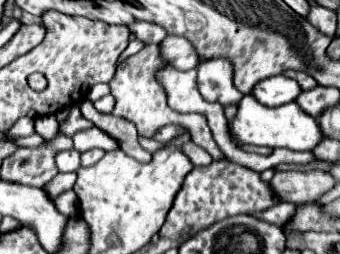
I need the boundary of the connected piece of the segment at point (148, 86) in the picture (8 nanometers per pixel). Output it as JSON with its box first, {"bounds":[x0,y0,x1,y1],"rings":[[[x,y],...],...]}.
{"bounds":[110,45,226,159],"rings":[[[144,45],[136,55],[132,55],[130,59],[126,59],[118,69],[116,69],[116,75],[114,79],[110,81],[110,89],[112,89],[112,95],[116,99],[116,105],[114,105],[114,111],[112,115],[116,117],[122,117],[126,121],[132,121],[138,129],[138,135],[140,137],[148,137],[152,139],[154,133],[168,125],[168,123],[176,123],[176,125],[182,125],[182,127],[188,127],[192,131],[192,141],[196,145],[200,145],[202,149],[206,149],[212,159],[226,159],[226,155],[218,149],[212,133],[210,133],[210,127],[208,127],[208,121],[204,115],[182,115],[182,113],[176,113],[168,107],[166,103],[166,95],[164,95],[164,89],[160,87],[160,83],[156,83],[156,77],[154,73],[164,67],[166,61],[160,59],[160,53],[158,53],[158,45]]]}

